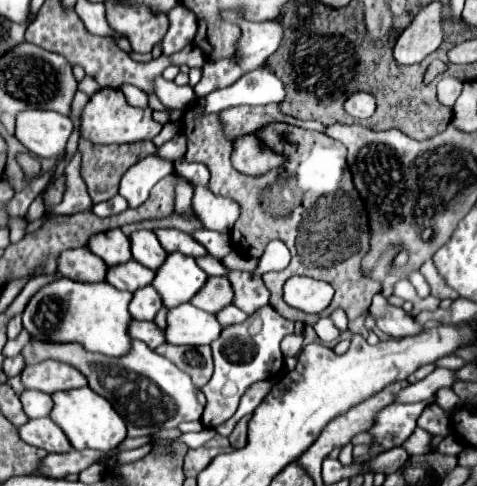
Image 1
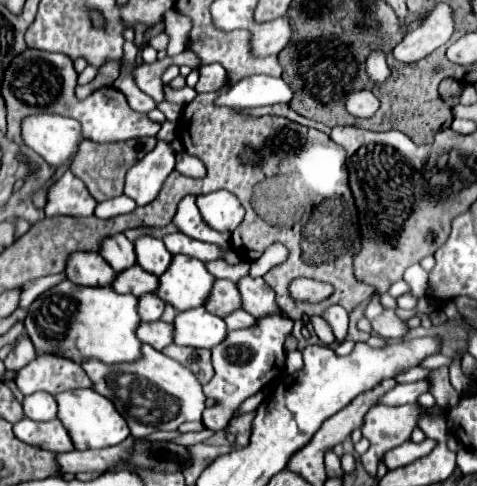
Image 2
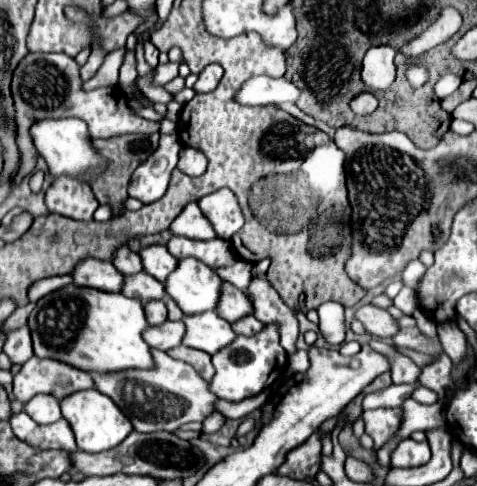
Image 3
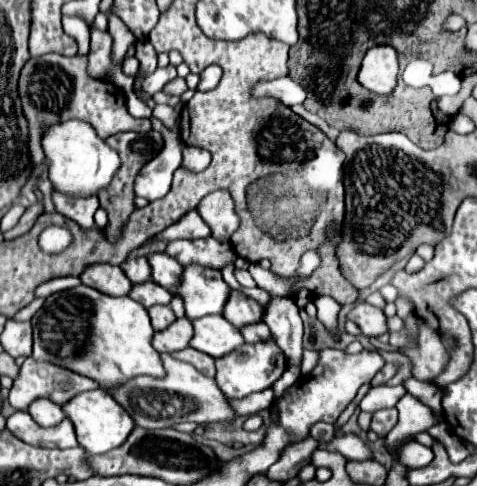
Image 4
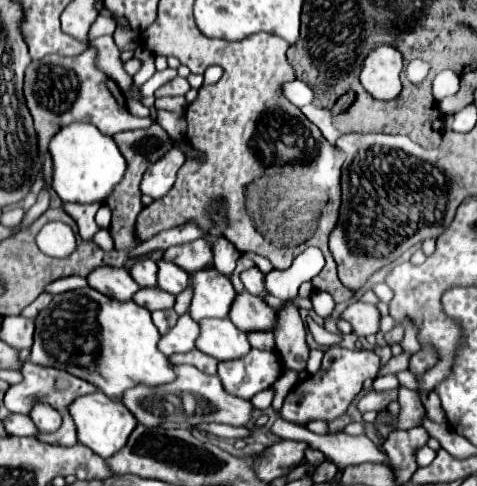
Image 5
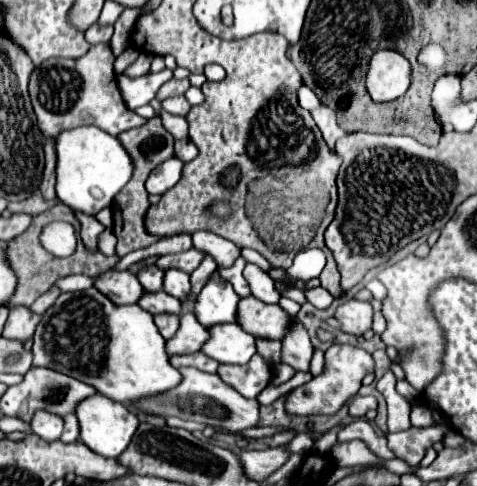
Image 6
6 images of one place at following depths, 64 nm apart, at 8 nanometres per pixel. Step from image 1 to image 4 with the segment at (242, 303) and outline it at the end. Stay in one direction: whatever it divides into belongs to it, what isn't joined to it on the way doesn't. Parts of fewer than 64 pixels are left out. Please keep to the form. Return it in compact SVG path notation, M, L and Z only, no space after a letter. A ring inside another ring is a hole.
M272 298L272 302L266 306L264 322L268 324L278 348L284 352L286 362L290 366L300 366L304 352L304 326L296 302L292 298Z

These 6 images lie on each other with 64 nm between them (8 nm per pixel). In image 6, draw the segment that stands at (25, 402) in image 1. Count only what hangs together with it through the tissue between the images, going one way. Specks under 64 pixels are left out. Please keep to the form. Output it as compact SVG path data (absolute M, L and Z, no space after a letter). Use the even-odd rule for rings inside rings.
M40 410L40 412L36 412L30 430L46 442L58 442L62 436L62 430L64 430L64 420L56 414L48 414L48 412Z

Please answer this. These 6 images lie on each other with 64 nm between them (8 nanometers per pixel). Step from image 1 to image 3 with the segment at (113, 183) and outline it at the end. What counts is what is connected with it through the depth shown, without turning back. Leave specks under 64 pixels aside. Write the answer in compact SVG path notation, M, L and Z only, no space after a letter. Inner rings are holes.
M124 134L124 136L106 138L106 140L94 140L94 148L98 152L102 152L104 156L108 156L112 160L112 164L110 164L108 172L102 176L102 180L92 182L92 192L96 194L100 204L106 204L112 208L112 218L116 218L126 210L124 200L128 198L128 180L132 178L132 172L136 170L136 166L142 164L158 148L158 134L148 134L148 136Z

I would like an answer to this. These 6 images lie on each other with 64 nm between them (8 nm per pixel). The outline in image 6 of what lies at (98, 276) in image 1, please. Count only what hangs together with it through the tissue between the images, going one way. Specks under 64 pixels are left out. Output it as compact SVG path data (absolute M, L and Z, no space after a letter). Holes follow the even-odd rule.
M104 272L94 286L108 296L114 304L138 304L140 296L144 296L144 288L138 278L130 272Z

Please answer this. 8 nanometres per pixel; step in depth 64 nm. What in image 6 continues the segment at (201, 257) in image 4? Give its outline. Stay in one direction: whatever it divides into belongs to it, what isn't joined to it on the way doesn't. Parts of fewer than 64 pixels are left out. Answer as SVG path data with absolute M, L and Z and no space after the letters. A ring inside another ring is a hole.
M190 248L190 250L180 252L180 254L160 256L158 262L156 262L156 266L158 266L158 268L164 268L164 270L176 268L176 270L182 270L182 272L188 272L188 274L190 274L190 272L194 272L194 270L198 268L202 256L204 256L204 252L200 252L200 250L196 250L196 248Z

